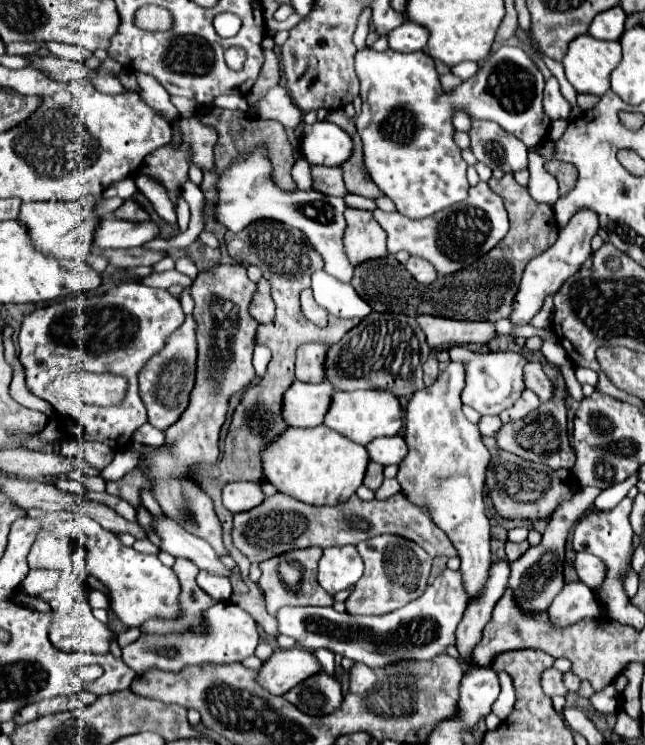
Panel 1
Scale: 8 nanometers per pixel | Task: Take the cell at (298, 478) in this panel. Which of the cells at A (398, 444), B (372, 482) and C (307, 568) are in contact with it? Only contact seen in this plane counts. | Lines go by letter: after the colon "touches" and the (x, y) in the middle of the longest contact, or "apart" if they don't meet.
A: touches (368, 453)
B: touches (365, 472)
C: apart

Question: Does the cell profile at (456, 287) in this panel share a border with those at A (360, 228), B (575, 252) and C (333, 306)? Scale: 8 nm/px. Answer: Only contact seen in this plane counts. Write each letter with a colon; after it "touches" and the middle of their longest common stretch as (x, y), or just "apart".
A: touches (370, 259)
B: touches (524, 269)
C: touches (361, 296)

